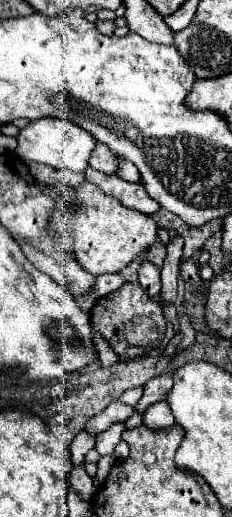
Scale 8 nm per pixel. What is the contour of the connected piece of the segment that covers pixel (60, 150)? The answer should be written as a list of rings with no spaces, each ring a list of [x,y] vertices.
[[[42,117],[42,119],[30,121],[24,129],[20,129],[20,135],[16,137],[16,141],[18,141],[16,153],[24,163],[44,163],[72,173],[82,173],[88,167],[88,155],[96,145],[96,139],[92,139],[88,131],[60,117]]]

